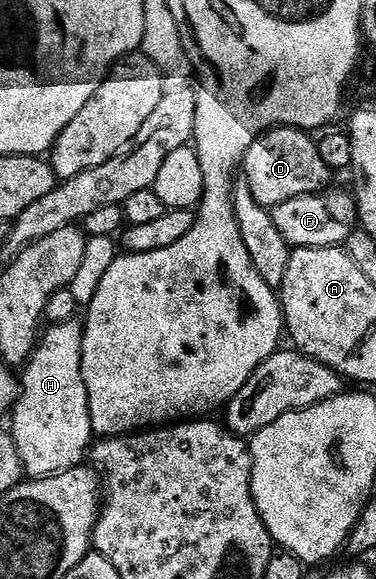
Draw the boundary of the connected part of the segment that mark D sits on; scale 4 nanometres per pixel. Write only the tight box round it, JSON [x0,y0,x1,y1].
[242,126,334,208]

